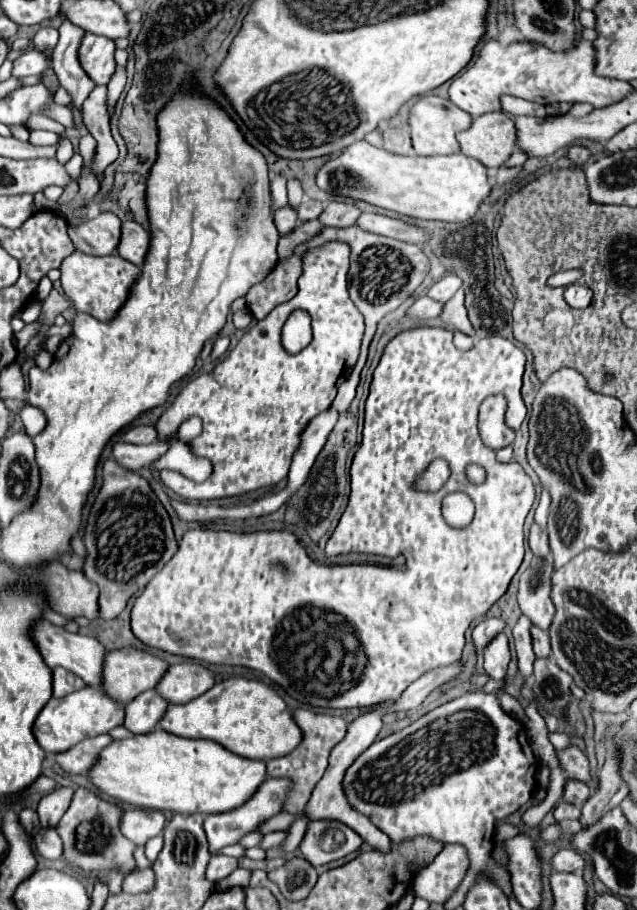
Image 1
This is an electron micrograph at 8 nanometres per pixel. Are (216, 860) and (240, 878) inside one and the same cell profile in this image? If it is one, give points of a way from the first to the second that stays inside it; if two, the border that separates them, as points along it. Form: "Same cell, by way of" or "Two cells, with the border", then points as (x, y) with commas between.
Two cells, with the border (216, 886), (218, 882), (221, 881), (221, 879), (225, 879), (225, 877), (231, 876), (233, 874), (233, 871), (235, 871), (235, 869), (238, 868)

